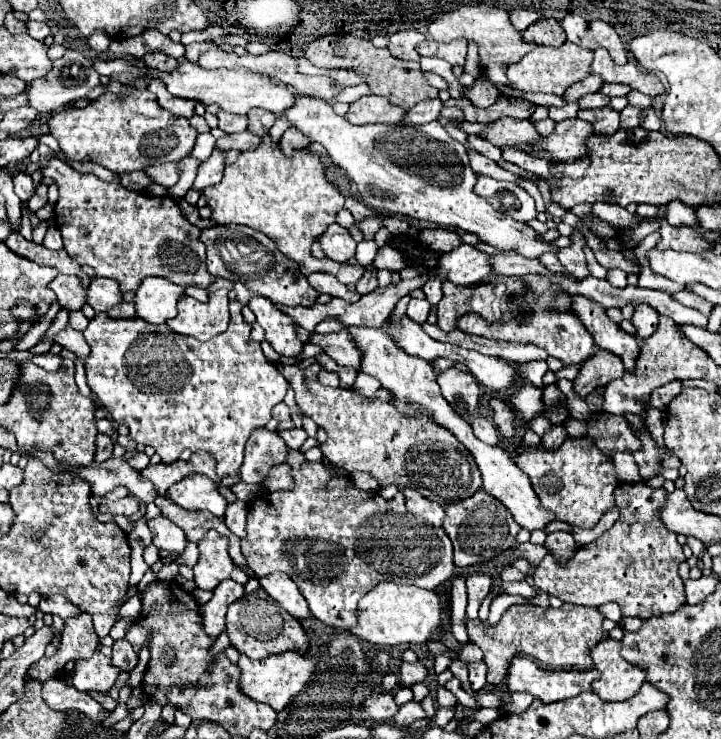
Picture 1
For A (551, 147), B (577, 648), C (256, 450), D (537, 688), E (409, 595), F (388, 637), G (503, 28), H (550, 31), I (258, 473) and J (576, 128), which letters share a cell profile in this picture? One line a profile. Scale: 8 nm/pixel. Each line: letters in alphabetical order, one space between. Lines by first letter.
A J
B
C I
D
E F
G
H

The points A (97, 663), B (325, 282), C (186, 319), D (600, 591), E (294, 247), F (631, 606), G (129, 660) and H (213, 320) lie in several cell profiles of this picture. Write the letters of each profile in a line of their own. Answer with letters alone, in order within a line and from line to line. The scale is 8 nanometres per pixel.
A
B
C H
D F
E
G

